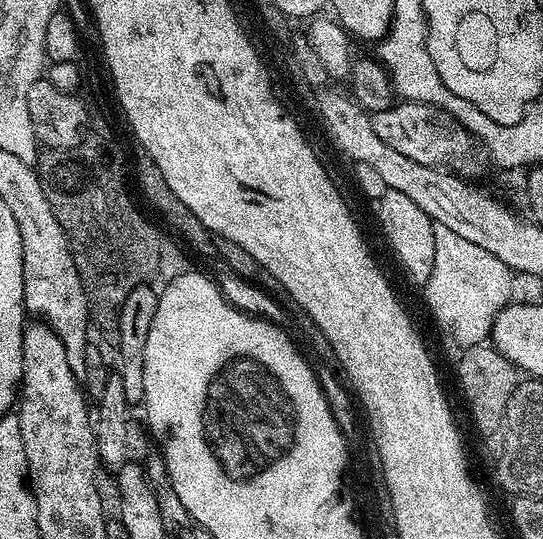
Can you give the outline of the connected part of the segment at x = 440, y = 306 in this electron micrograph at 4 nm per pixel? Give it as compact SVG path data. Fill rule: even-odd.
M435 224L433 244L436 248L435 273L431 279L431 307L442 321L448 341L456 340L466 350L482 344L490 337L497 314L512 303L511 279L513 273L501 258L489 254L481 246L459 237L449 226Z

